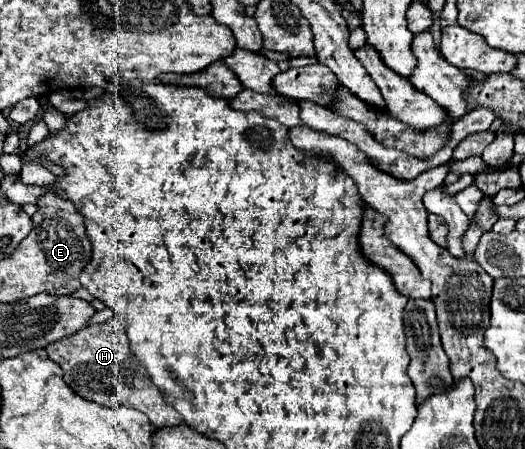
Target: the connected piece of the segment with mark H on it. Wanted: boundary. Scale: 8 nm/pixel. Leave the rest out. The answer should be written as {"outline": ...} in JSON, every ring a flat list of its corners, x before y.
{"outline":[[104,321,88,325,80,333,64,337,62,341,46,345,44,349,52,361,58,361,64,371,64,381,80,397,106,407,134,407,142,411,154,427,172,427,182,423,182,417,164,401,160,389,150,381,144,367,130,353,128,337,118,323]]}

